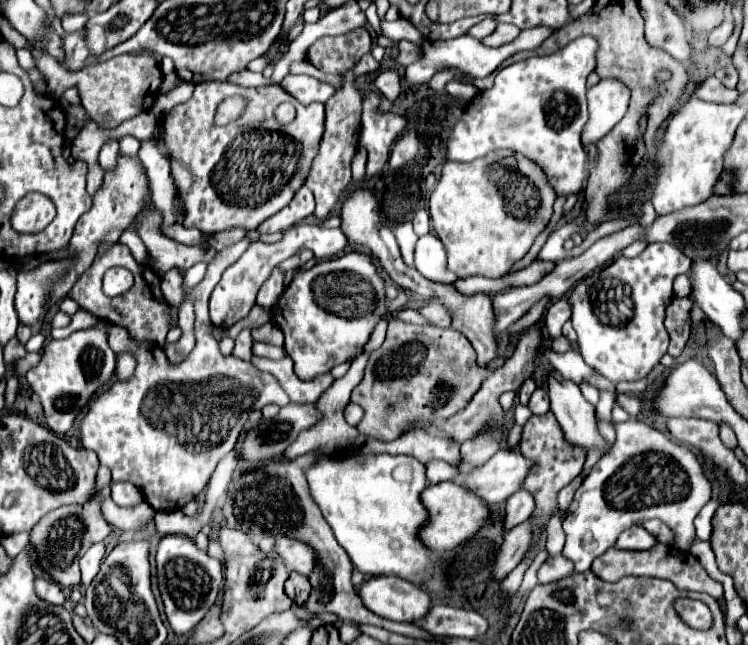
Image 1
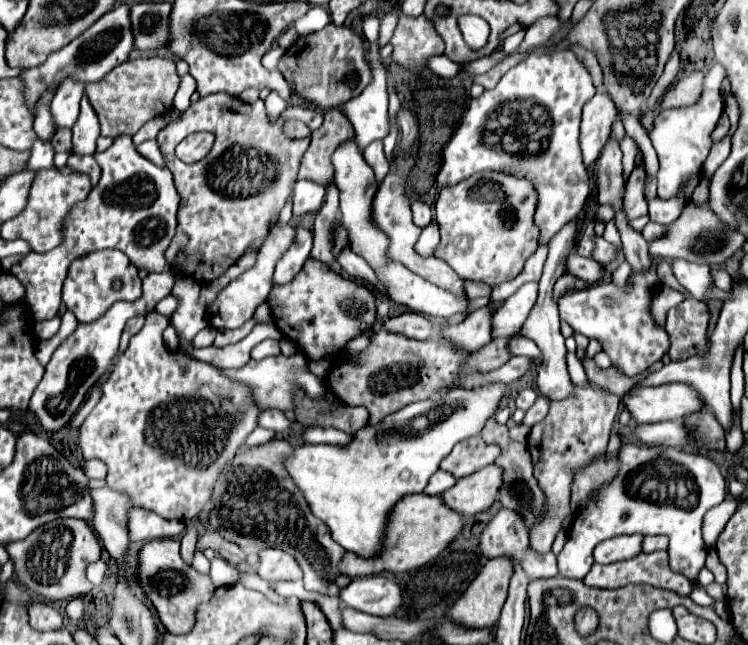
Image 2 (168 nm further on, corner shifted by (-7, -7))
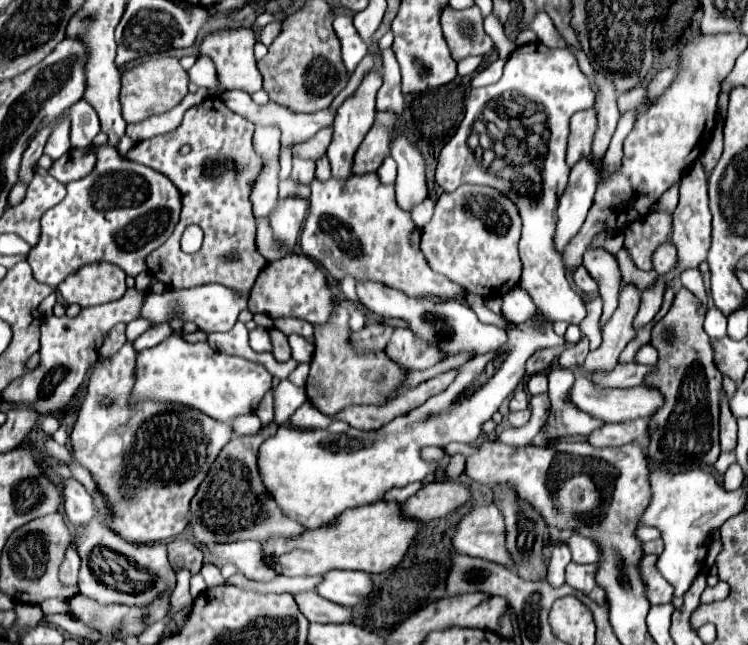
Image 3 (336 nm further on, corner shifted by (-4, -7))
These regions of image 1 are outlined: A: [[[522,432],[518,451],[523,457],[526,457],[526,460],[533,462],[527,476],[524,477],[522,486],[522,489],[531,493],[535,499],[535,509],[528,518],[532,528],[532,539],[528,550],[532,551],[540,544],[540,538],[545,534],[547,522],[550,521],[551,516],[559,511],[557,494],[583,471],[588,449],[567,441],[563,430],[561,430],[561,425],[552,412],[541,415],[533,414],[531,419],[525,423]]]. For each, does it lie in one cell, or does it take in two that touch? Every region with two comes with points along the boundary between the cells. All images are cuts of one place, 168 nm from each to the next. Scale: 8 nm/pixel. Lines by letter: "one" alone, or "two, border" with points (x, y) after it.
A: one

